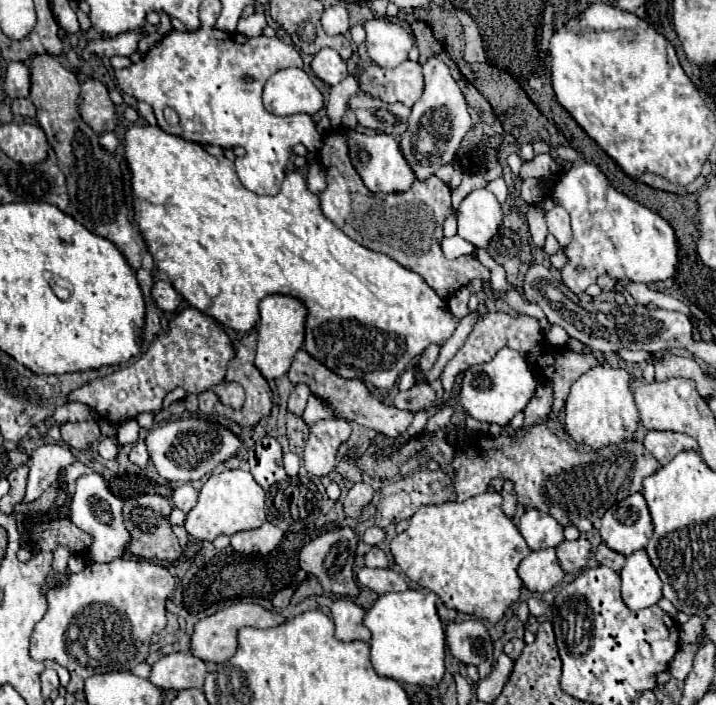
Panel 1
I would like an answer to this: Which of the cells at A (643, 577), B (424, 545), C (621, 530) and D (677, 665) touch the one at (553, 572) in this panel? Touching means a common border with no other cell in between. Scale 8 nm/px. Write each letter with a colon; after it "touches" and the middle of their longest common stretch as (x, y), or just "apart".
A: apart
B: touches (518, 567)
C: apart
D: apart

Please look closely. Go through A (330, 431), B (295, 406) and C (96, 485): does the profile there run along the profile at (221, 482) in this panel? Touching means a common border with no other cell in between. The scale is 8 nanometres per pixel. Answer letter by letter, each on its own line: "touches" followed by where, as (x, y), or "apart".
A: apart
B: apart
C: apart

